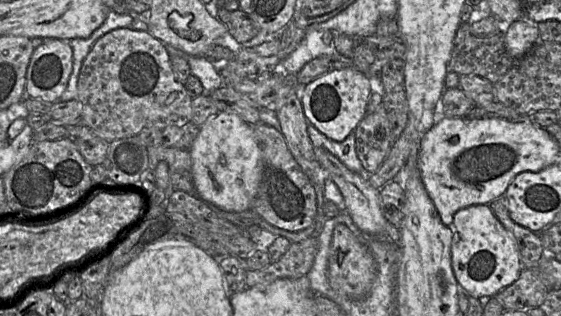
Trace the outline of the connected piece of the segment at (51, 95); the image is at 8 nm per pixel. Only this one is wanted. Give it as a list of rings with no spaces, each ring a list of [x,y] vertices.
[[[43,39],[31,56],[25,85],[25,97],[53,104],[65,91],[73,68],[69,41]]]

